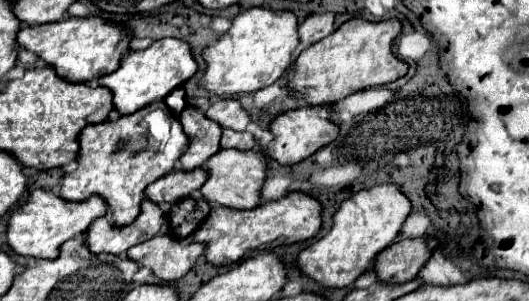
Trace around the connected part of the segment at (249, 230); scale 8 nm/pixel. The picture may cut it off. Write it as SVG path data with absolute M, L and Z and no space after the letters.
M292 191L276 201L264 201L256 209L238 211L232 207L214 205L208 219L196 229L194 239L200 243L208 243L206 261L214 265L232 265L244 255L252 255L252 251L274 243L274 247L300 243L312 239L322 229L322 203L302 191Z

